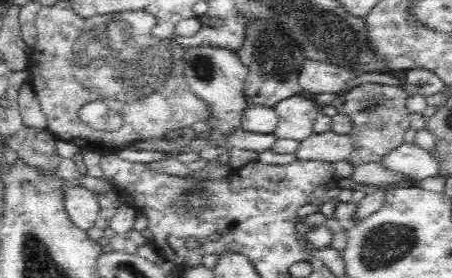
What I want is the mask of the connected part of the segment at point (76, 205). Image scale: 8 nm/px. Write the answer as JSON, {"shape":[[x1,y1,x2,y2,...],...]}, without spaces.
{"shape":[[76,186,65,188,65,210,71,222,86,232,96,226,101,206,95,192]]}

